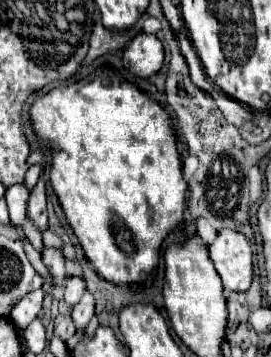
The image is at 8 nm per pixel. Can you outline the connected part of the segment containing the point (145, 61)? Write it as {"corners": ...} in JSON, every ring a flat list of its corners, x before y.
{"corners":[[140,32,124,48,122,62,132,74,148,78,156,74,164,62,162,42,156,38,156,34]]}

